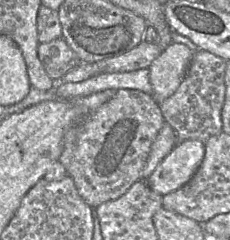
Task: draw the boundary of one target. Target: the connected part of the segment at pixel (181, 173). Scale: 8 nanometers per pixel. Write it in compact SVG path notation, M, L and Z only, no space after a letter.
M178 141L146 180L148 186L162 196L181 188L198 170L204 154L201 141Z

